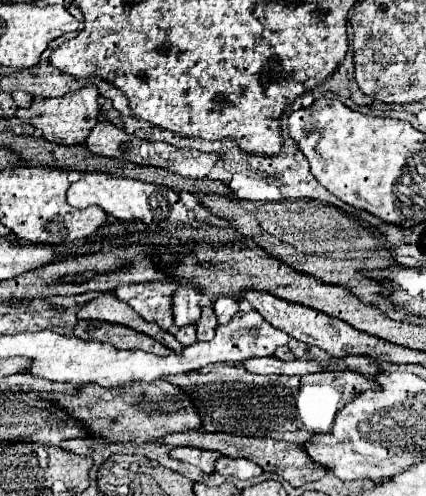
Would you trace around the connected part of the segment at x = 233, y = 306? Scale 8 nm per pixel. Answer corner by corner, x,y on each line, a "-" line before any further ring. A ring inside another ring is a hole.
220,296
214,302
214,312
216,312
216,318
220,324
228,324
238,310
240,310
240,302
232,296

